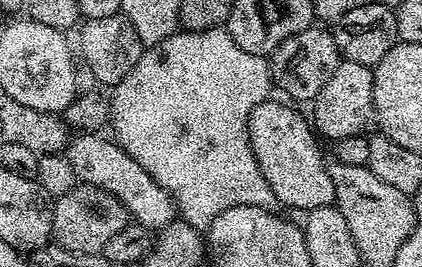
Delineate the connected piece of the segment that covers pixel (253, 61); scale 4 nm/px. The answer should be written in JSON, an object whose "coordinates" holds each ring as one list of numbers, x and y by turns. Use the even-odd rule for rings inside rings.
{"coordinates":[[224,28,204,30,203,32,181,30,171,35,167,40,148,47,135,64,135,68,131,72,127,72,123,81,112,87,108,119,111,127,113,126,111,134,115,141,153,177,155,184,162,186,173,197,176,213,193,226,207,228,213,223,215,216,219,216,232,206,254,206,255,208,276,211,279,206,277,197,275,192,271,192,267,180,263,180,263,172,259,172,259,164,255,160,253,149,249,143,249,114,254,106,258,106,259,103,270,97,269,90,271,91,271,75,268,61,262,55,243,52,243,48,239,48,239,44,235,44,235,40,231,40,228,30]]}

